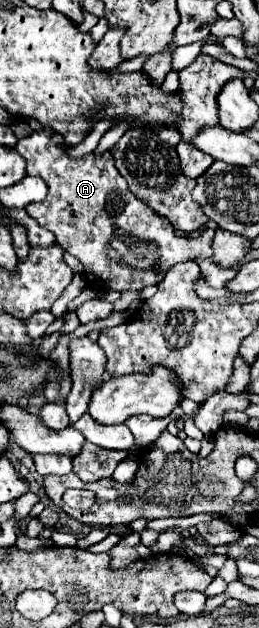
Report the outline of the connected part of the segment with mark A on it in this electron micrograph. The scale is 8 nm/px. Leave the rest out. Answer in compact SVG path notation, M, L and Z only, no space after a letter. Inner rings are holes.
M40 129L18 141L16 151L28 163L28 175L42 177L48 185L44 203L30 203L26 211L48 231L56 235L56 243L80 259L84 275L92 285L112 291L144 289L160 283L166 269L176 263L194 261L200 269L210 271L214 265L210 241L214 231L208 229L198 239L178 237L166 217L154 213L144 201L138 201L124 177L114 167L110 151L102 155L88 153L74 159L66 153L66 143L52 141L52 129Z

